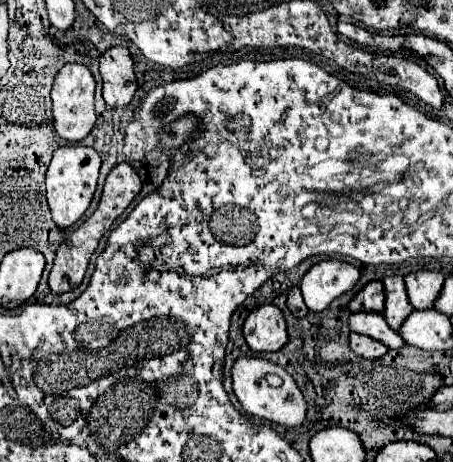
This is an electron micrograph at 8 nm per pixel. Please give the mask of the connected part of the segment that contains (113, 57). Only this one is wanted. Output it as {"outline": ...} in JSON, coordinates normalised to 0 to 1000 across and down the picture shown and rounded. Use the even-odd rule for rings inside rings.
{"outline":[[[245,102],[219,128],[227,171],[227,214],[241,232],[272,232],[294,214],[302,193],[294,128],[276,102]]]}

